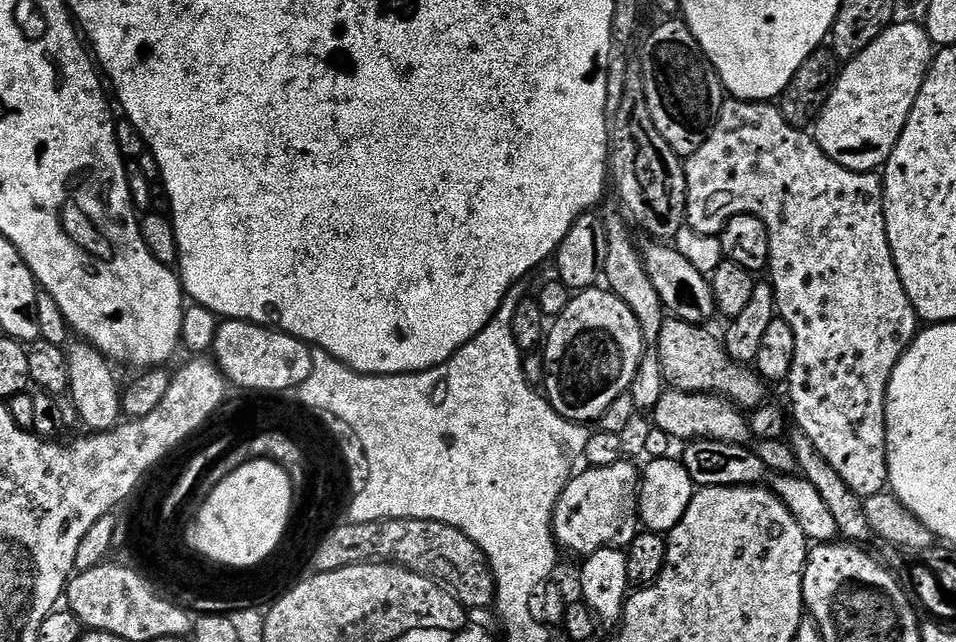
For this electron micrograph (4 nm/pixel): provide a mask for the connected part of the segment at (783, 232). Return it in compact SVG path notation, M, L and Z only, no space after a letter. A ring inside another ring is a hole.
M725 99L716 119L716 124L709 132L706 142L698 146L694 155L687 157L684 165L686 186L688 187L687 227L699 235L717 236L724 229L724 224L735 216L756 216L766 226L770 238L770 258L768 268L776 268L774 283L775 311L779 319L784 320L794 330L794 362L786 381L788 400L792 403L792 416L796 419L795 427L804 432L806 438L817 448L818 453L834 468L839 478L861 498L867 498L888 488L888 455L886 454L886 390L894 366L898 366L900 355L916 337L918 317L906 290L902 278L896 269L896 263L890 250L886 234L884 217L884 181L876 172L852 172L838 166L817 146L815 139L807 131L790 126L782 118L779 107L772 102L753 102L751 100Z

